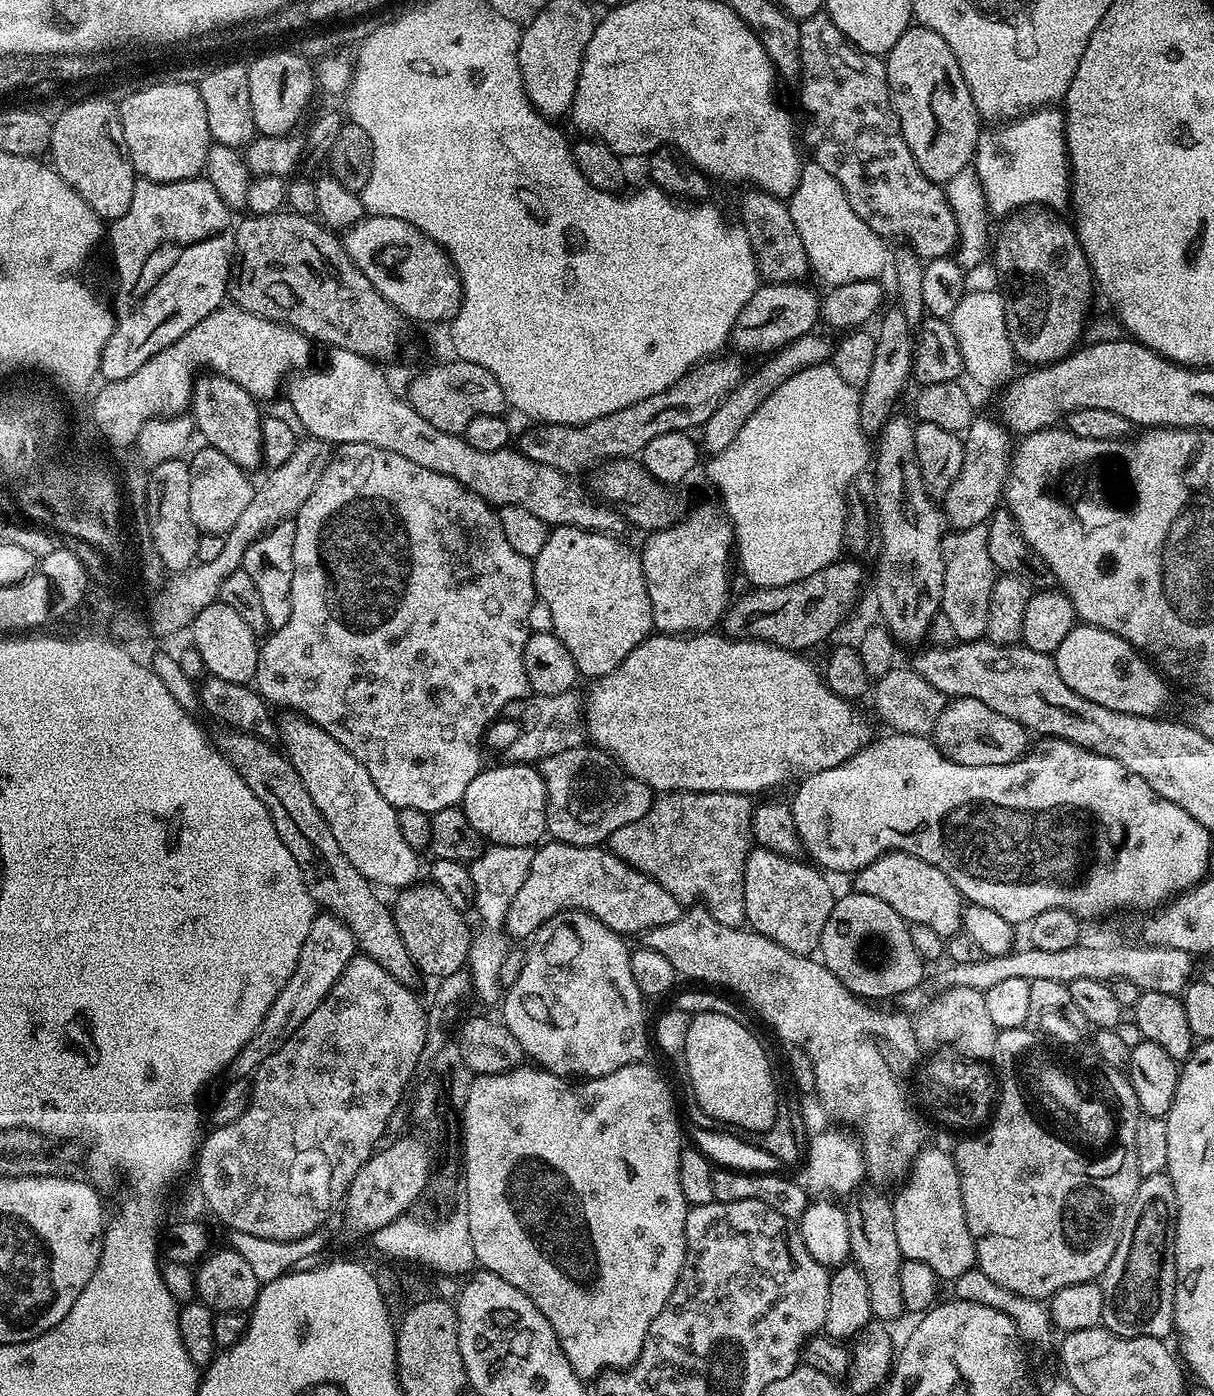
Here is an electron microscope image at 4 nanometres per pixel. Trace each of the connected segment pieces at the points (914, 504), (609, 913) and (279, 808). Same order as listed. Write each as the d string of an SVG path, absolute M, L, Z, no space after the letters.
M894 414L884 427L878 433L880 445L875 445L874 448L874 468L876 464L876 508L874 504L874 512L880 515L880 562L876 568L876 604L880 607L879 619L882 621L888 633L893 636L897 645L904 646L904 644L916 644L920 639L929 635L932 619L940 612L940 599L942 598L942 578L944 577L944 545L942 543L942 531L940 532L940 524L942 525L942 512L936 504L931 500L929 489L926 487L924 480L920 476L920 467L916 461L916 451L914 450L914 430L916 424L911 415L900 416Z
M544 842L533 851L530 870L508 907L503 929L508 930L509 937L527 939L559 912L589 912L610 930L622 933L624 908L628 908L628 902L661 900L668 895L658 882L629 866L607 847Z
M224 730L220 737L215 737L214 743L221 754L235 766L237 776L241 776L250 790L254 790L254 798L266 806L274 822L274 830L278 830L278 838L282 838L286 850L294 854L294 862L298 862L302 870L302 878L312 899L323 911L337 916L352 931L363 955L378 962L382 970L403 984L411 985L412 979L418 976L416 963L402 942L402 934L398 934L391 907L376 897L377 889L372 881L366 879L348 861L346 854L342 854L342 846L338 846L330 826L326 826L322 810L314 806L314 798L310 798L310 790L306 790L306 782L298 778L298 770L294 770L288 757L269 741L249 732Z

